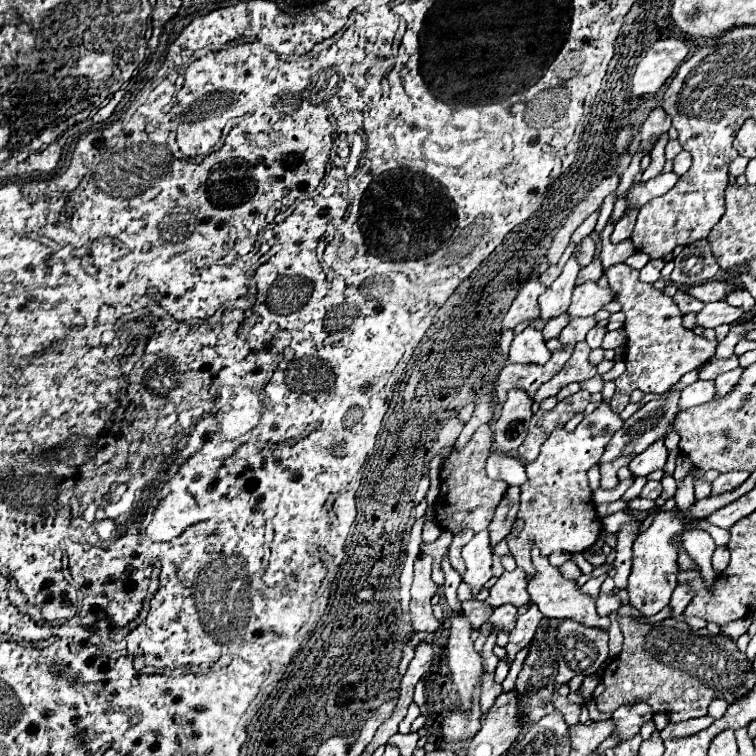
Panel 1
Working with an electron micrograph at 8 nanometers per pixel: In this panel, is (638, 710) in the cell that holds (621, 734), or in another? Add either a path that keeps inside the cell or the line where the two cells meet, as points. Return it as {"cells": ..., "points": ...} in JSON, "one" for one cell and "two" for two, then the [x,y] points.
{"cells":"one","points":[[632,714]]}

